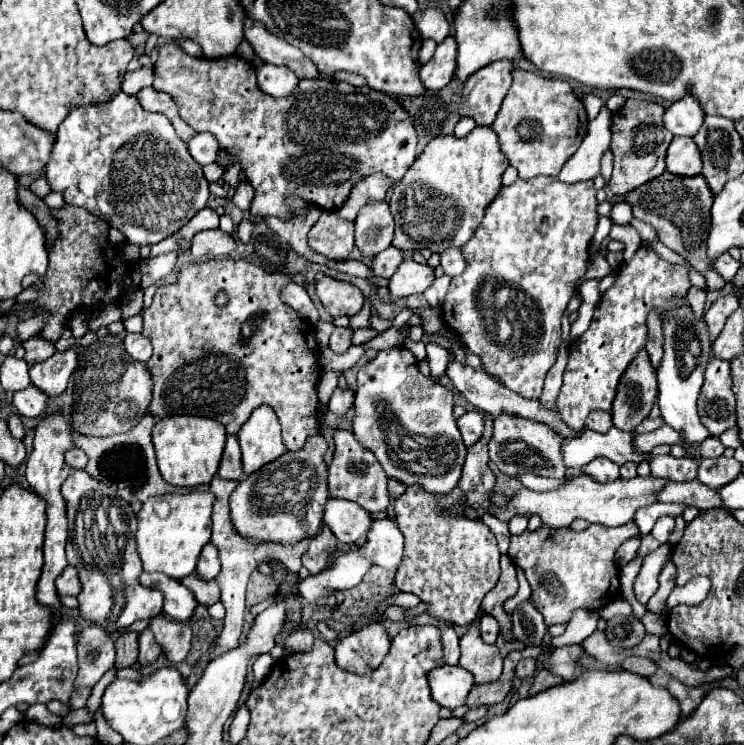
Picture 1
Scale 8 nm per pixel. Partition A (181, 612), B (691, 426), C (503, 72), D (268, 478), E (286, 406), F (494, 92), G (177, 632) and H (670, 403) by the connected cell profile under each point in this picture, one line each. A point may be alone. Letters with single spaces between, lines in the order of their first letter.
A
B H
C F
D
E
G

